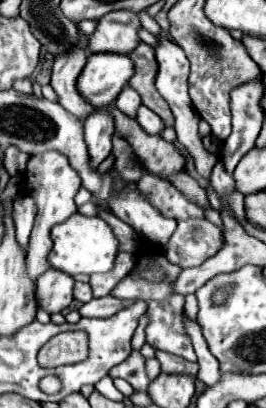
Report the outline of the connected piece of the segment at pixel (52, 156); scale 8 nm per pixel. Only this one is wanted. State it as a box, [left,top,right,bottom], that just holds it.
[25,151,81,281]

